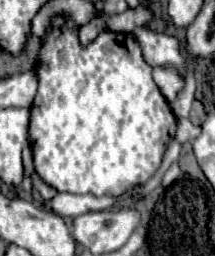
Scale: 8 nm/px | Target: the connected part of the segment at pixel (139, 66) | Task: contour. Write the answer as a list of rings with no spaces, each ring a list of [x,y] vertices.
[[[53,22],[53,34],[49,34],[49,38],[43,38],[43,48],[39,54],[39,90],[35,96],[35,102],[31,106],[31,124],[29,124],[29,138],[31,138],[31,148],[33,148],[33,162],[35,162],[35,172],[49,184],[53,186],[57,192],[71,192],[71,194],[97,194],[97,196],[105,196],[105,194],[123,194],[125,190],[147,182],[161,166],[163,154],[167,144],[173,140],[175,136],[175,128],[177,128],[177,118],[171,112],[167,100],[161,96],[159,88],[155,86],[153,78],[151,78],[151,66],[143,60],[141,48],[139,44],[133,40],[133,36],[129,34],[115,34],[115,32],[103,32],[97,36],[97,40],[93,40],[89,46],[81,46],[79,38],[77,38],[77,28],[69,26],[63,28],[65,22]]]

